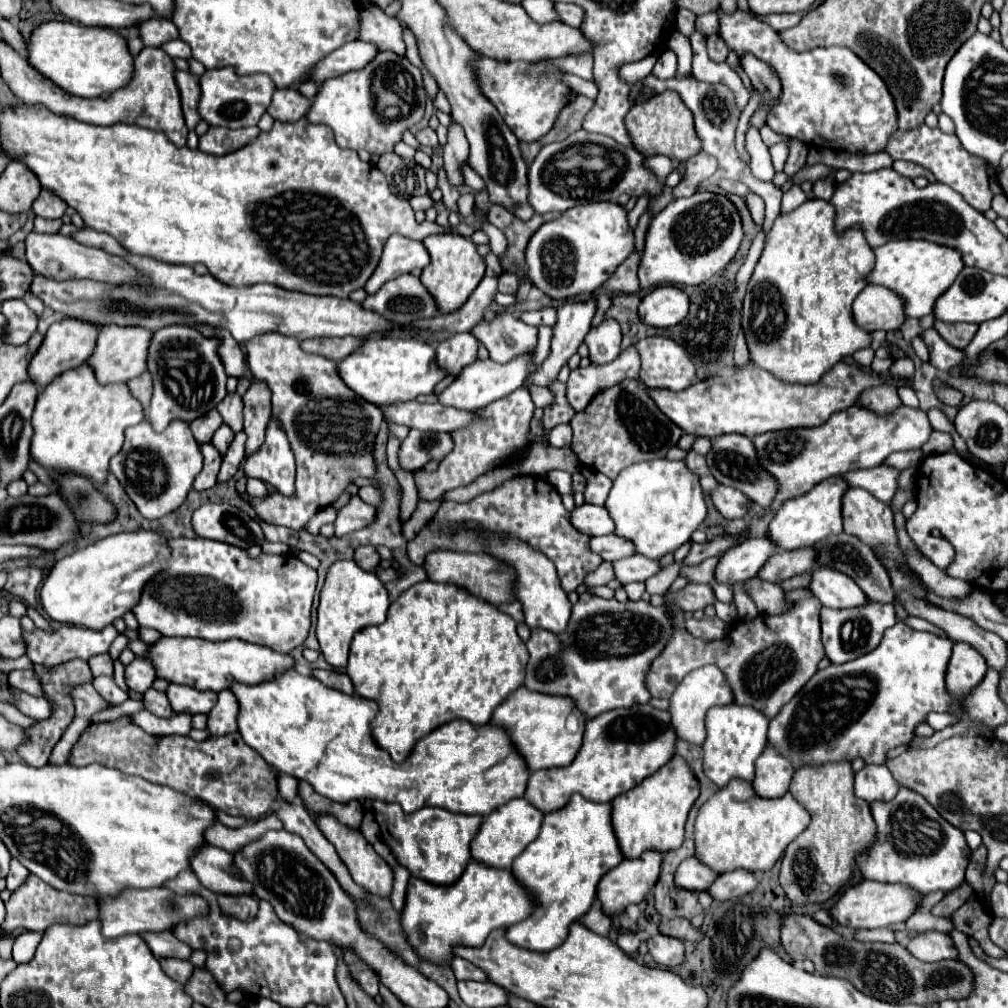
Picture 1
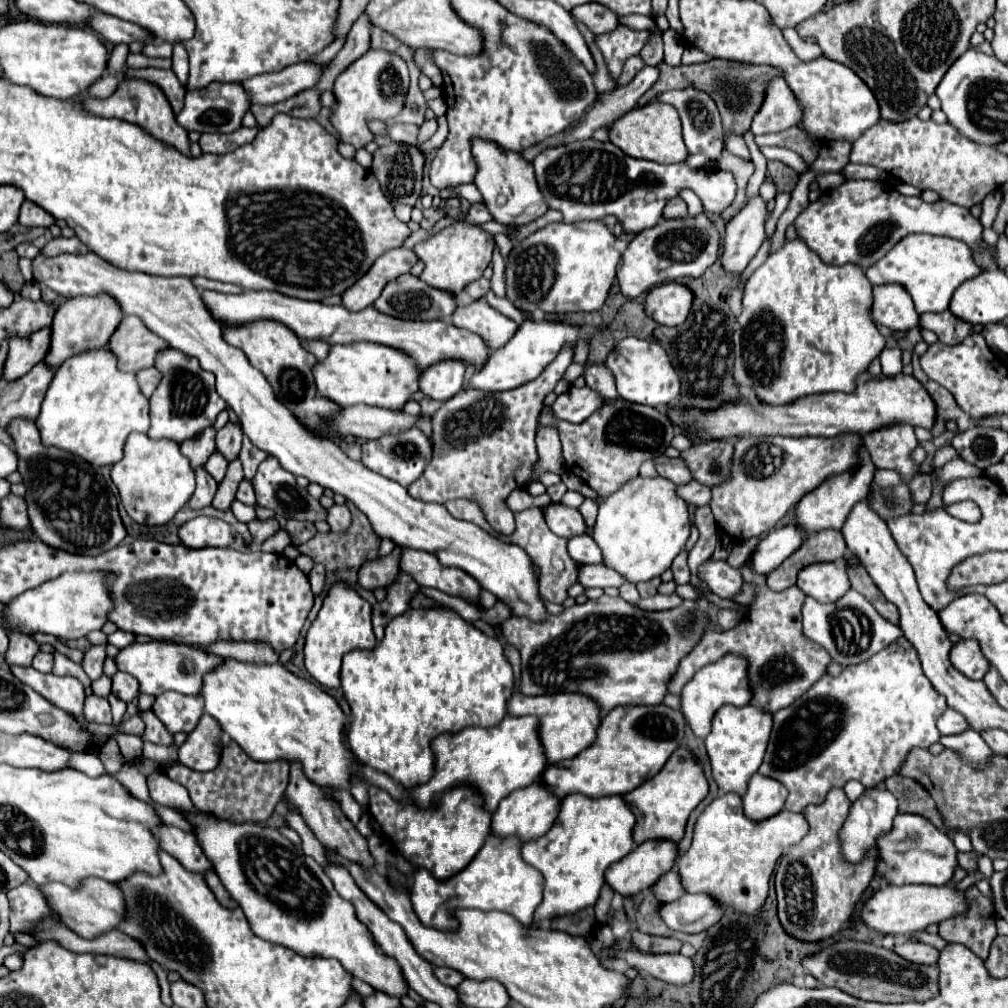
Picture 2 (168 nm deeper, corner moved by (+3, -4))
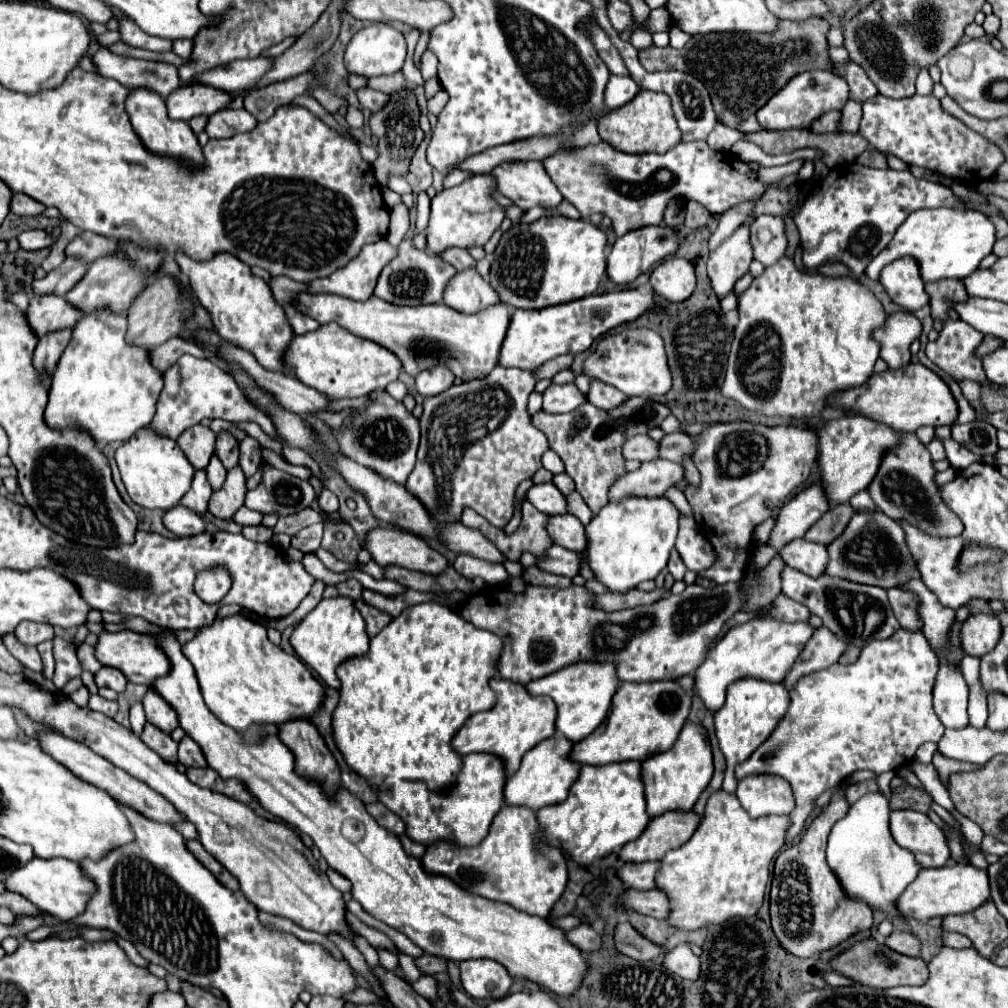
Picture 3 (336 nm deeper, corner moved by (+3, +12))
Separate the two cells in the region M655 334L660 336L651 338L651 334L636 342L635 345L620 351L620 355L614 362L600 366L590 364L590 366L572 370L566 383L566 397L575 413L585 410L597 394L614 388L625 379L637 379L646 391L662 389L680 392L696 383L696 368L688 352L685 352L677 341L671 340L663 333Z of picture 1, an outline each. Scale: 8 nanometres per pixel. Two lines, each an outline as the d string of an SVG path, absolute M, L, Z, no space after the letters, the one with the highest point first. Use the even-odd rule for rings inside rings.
M663 333L655 334L660 334L660 336L651 338L651 334L634 345L640 356L637 381L646 388L646 391L662 389L680 392L685 388L690 388L696 383L696 368L691 358L689 358L688 352L685 352L685 349L677 344L677 341L671 340Z
M634 345L620 351L617 359L609 364L577 367L570 372L566 383L569 405L572 405L575 413L585 410L597 394L614 388L625 379L636 379L639 369L640 356Z

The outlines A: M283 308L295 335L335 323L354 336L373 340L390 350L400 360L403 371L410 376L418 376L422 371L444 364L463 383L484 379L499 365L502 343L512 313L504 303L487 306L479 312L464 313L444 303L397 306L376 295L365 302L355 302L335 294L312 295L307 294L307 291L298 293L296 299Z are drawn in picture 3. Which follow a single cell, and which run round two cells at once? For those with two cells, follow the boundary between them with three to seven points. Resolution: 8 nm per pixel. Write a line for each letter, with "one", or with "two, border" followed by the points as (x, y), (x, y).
A: two, border (290, 304), (293, 304), (303, 313), (313, 317), (321, 324)

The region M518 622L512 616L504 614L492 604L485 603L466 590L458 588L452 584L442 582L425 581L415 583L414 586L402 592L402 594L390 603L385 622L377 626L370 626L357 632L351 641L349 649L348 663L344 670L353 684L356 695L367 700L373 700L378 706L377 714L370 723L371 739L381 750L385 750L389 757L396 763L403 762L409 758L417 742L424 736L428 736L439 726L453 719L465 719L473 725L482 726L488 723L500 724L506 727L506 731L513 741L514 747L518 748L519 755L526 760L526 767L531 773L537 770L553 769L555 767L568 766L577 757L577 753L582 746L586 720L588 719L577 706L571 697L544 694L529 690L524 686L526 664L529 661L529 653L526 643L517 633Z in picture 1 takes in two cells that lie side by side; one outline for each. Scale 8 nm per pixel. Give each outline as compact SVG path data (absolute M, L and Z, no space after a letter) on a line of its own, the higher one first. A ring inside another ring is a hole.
M426 579L419 584L415 583L414 586L402 592L395 601L390 603L383 624L364 628L355 634L349 649L347 667L344 670L351 679L356 695L373 700L378 706L377 714L370 723L371 739L375 745L381 750L385 750L394 762L400 763L409 758L421 738L428 736L430 732L446 722L451 722L453 719L465 719L478 726L490 723L494 710L504 702L509 694L524 685L529 653L525 641L517 633L517 626L518 622L512 616L504 614L492 604L485 603L484 600L478 599L472 594L468 594L466 590L452 584L432 582Z
M523 685L494 710L490 723L506 727L514 747L533 773L571 764L582 746L587 719L571 697L544 694Z

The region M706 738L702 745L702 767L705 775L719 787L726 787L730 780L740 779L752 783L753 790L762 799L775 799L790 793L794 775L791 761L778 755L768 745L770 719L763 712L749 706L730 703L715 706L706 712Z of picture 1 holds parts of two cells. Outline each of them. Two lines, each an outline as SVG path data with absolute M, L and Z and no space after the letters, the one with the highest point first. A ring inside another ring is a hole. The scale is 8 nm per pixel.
M730 703L715 706L706 712L706 738L702 745L702 767L705 775L719 787L726 787L730 780L740 779L752 783L755 763L768 746L770 719L763 712L749 706Z
M768 745L756 760L753 790L762 799L781 798L790 793L793 775L791 761Z

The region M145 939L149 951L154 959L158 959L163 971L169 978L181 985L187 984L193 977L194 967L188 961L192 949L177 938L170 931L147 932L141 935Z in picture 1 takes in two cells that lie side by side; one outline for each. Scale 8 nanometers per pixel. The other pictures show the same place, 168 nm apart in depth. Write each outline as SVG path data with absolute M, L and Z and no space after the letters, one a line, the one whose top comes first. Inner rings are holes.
M170 931L147 932L141 935L145 939L149 951L153 953L154 959L188 960L192 954L192 949L177 938Z
M160 959L161 968L167 973L169 978L176 980L181 985L187 984L189 979L193 977L194 967L188 960Z

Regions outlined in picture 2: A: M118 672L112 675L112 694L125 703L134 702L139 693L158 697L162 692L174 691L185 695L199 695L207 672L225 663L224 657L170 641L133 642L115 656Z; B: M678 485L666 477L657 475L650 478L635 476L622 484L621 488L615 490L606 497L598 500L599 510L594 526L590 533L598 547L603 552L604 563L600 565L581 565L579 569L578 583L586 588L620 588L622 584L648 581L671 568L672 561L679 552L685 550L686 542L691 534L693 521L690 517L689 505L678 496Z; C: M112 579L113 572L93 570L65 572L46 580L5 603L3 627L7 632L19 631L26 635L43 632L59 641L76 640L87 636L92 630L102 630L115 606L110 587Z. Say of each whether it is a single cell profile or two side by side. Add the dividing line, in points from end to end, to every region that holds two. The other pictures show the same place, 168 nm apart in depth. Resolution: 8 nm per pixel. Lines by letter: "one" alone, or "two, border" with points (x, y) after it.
A: two, border (118, 671), (126, 671), (131, 674), (137, 680), (140, 692)
B: two, border (603, 564), (619, 571), (627, 581)
C: one

